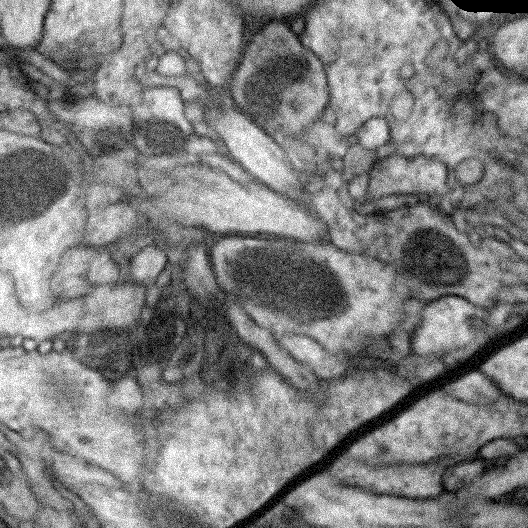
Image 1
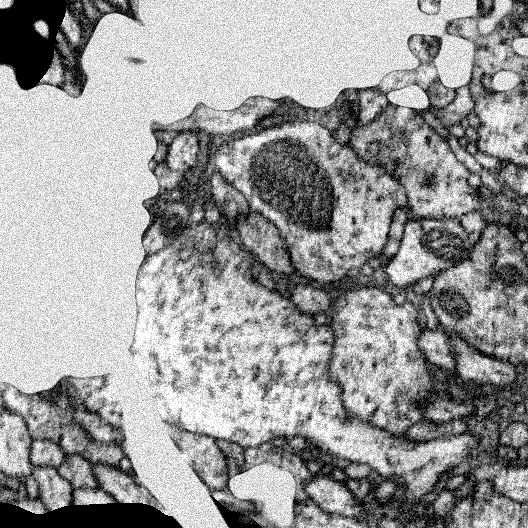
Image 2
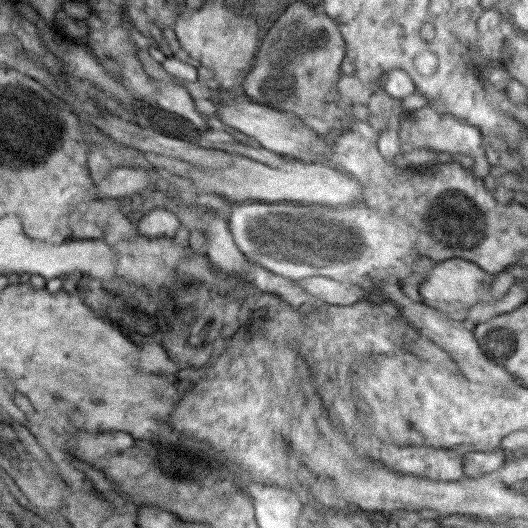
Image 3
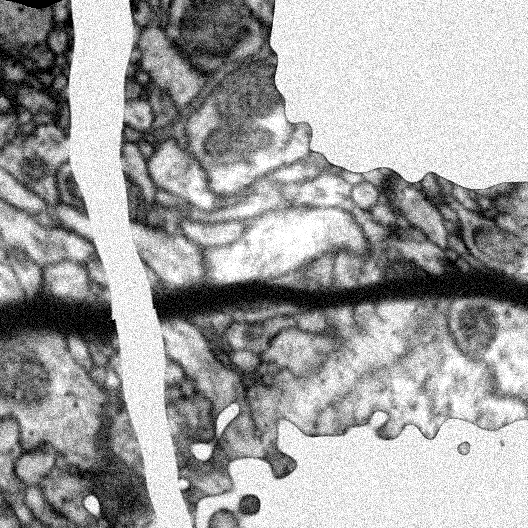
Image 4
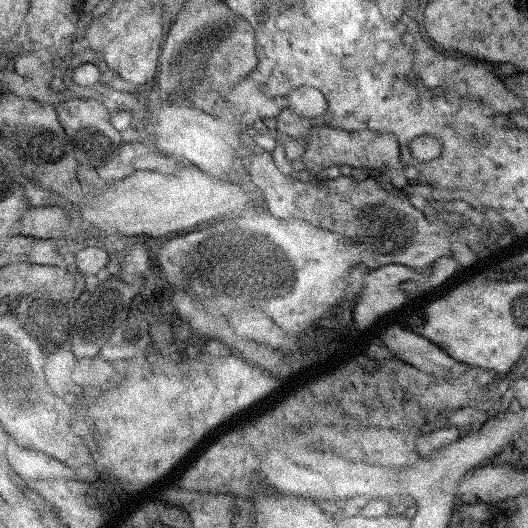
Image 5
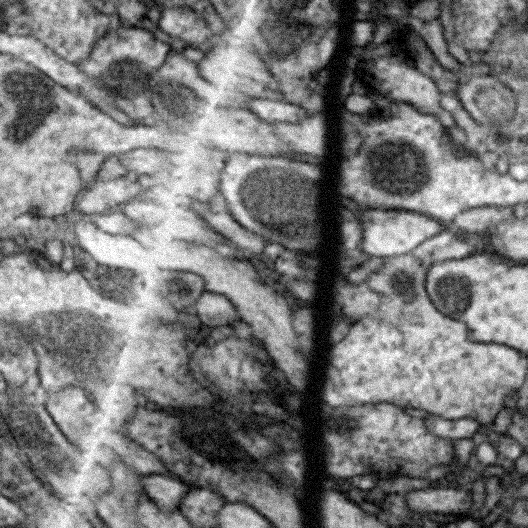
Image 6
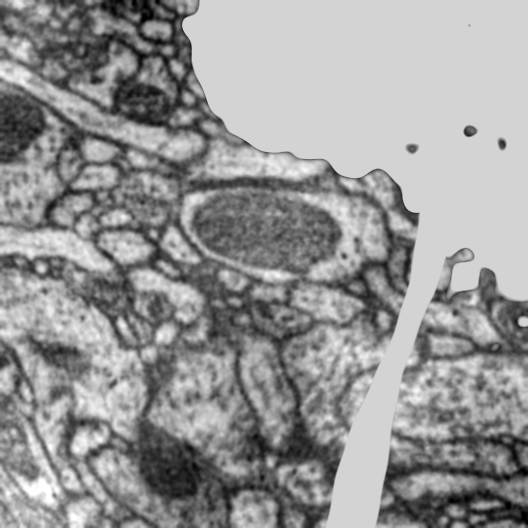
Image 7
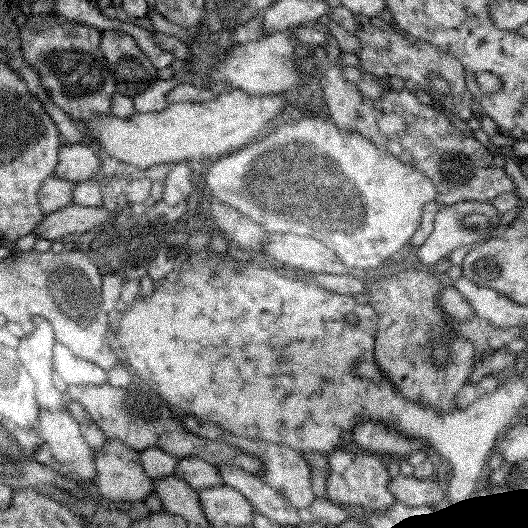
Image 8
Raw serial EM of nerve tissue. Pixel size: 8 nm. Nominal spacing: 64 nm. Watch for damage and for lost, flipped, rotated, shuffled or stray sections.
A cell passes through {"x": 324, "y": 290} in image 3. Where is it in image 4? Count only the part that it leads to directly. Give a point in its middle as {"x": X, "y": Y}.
{"x": 297, "y": 351}

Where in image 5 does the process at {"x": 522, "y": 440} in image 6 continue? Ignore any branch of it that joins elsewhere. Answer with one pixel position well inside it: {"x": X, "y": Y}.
{"x": 463, "y": 417}

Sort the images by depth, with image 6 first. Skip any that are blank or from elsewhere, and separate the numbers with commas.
6, 4, 7, 3, 1, 5, 8, 2

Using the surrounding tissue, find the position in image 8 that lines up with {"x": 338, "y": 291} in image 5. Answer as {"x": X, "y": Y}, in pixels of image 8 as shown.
{"x": 407, "y": 229}

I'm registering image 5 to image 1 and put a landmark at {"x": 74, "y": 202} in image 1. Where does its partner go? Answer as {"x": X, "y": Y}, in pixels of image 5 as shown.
{"x": 21, "y": 203}

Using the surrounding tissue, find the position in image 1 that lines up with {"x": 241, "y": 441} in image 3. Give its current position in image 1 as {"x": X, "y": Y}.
{"x": 235, "y": 509}

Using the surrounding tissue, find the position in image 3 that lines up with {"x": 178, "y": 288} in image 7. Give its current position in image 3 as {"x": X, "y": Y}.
{"x": 226, "y": 304}

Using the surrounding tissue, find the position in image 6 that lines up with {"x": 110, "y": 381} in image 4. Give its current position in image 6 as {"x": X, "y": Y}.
{"x": 190, "y": 322}

